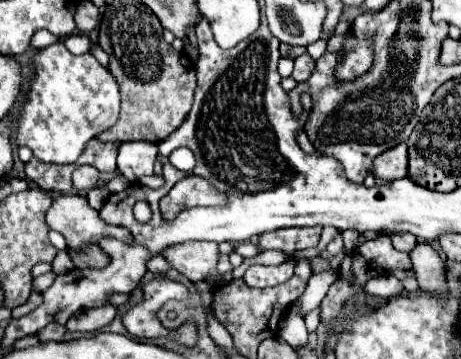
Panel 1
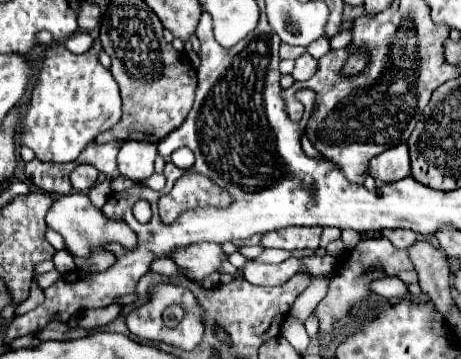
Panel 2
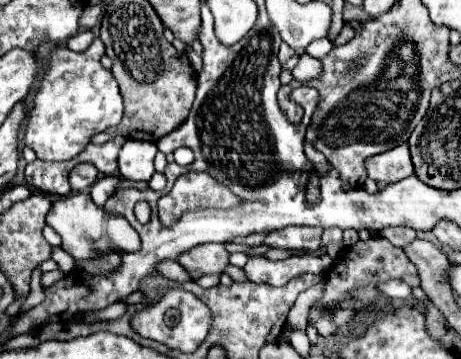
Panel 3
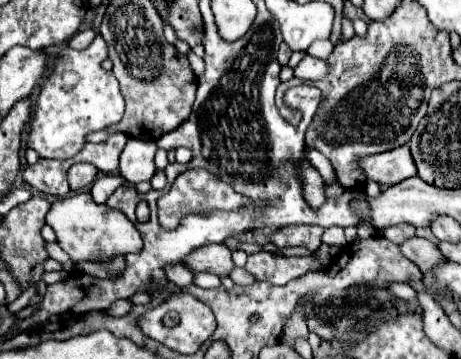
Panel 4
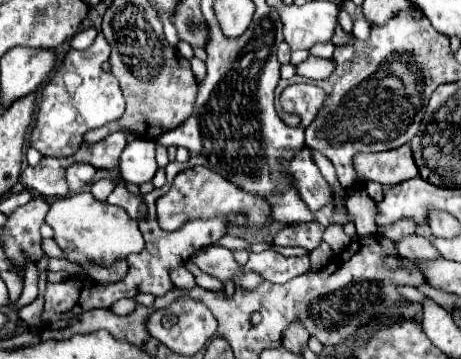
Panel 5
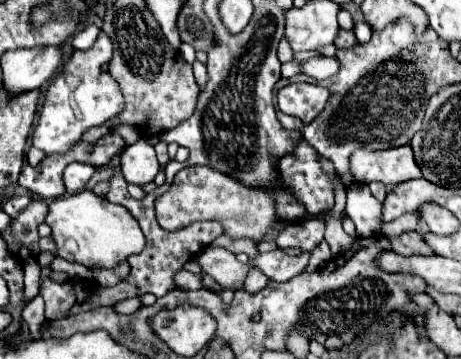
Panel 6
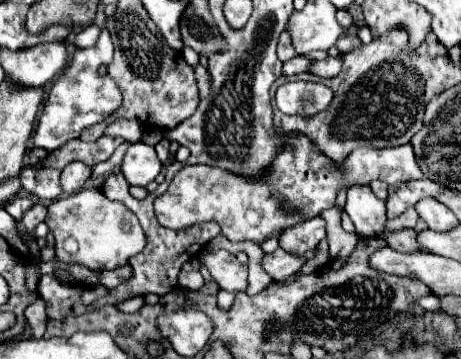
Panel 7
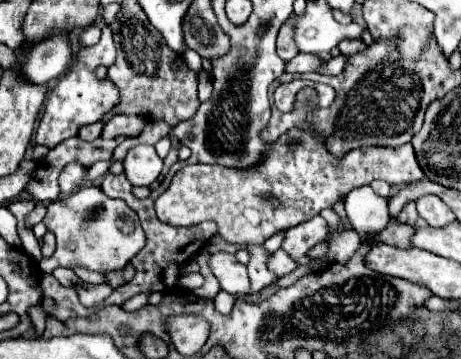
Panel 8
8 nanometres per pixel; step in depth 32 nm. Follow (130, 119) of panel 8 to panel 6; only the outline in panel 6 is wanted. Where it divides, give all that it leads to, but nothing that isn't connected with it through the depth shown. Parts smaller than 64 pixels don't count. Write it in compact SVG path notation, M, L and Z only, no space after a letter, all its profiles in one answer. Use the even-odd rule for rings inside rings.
M118 124L110 130L110 134L120 134L126 144L134 144L136 140L140 140L140 132L136 132L136 128L132 128L132 124Z

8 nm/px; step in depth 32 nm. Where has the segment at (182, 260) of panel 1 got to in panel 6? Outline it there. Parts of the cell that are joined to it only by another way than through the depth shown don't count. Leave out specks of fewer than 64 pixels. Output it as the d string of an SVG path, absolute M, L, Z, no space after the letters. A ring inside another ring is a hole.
M204 248L196 256L200 268L208 272L222 288L236 290L244 288L246 264L238 262L236 256L224 248Z

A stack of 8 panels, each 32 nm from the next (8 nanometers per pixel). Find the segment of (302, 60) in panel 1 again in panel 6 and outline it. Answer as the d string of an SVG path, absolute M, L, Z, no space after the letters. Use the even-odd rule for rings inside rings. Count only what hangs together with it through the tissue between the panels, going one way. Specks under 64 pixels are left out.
M310 58L302 66L302 72L314 80L332 78L338 70L340 70L340 62L336 58Z

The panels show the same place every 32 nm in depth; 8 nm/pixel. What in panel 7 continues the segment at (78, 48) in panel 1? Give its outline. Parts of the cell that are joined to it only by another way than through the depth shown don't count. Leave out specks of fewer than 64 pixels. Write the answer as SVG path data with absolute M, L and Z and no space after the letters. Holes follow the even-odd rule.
M90 24L90 26L86 26L86 28L76 36L76 46L78 46L78 48L90 48L90 46L94 46L94 44L98 42L98 36L100 36L100 28L94 26L94 24Z

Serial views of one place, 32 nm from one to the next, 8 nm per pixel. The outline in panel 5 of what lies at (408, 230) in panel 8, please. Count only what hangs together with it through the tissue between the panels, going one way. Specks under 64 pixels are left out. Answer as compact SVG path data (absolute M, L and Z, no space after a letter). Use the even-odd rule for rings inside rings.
M410 234L410 236L404 236L402 240L394 242L398 254L402 258L408 258L408 260L414 260L414 258L424 258L424 260L430 260L430 258L438 258L440 254L436 252L436 248L422 236L418 234Z

